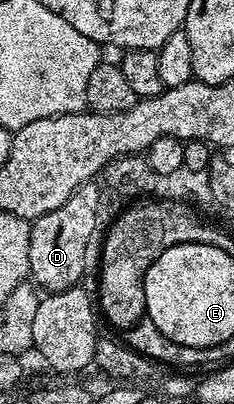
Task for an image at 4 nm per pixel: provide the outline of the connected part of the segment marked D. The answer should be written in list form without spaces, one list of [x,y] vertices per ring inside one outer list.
[[[96,182],[84,183],[59,209],[40,215],[32,220],[29,238],[29,275],[32,282],[42,292],[66,291],[78,286],[85,275],[85,266],[89,263],[89,246],[98,234],[95,229],[99,193],[101,187]]]

